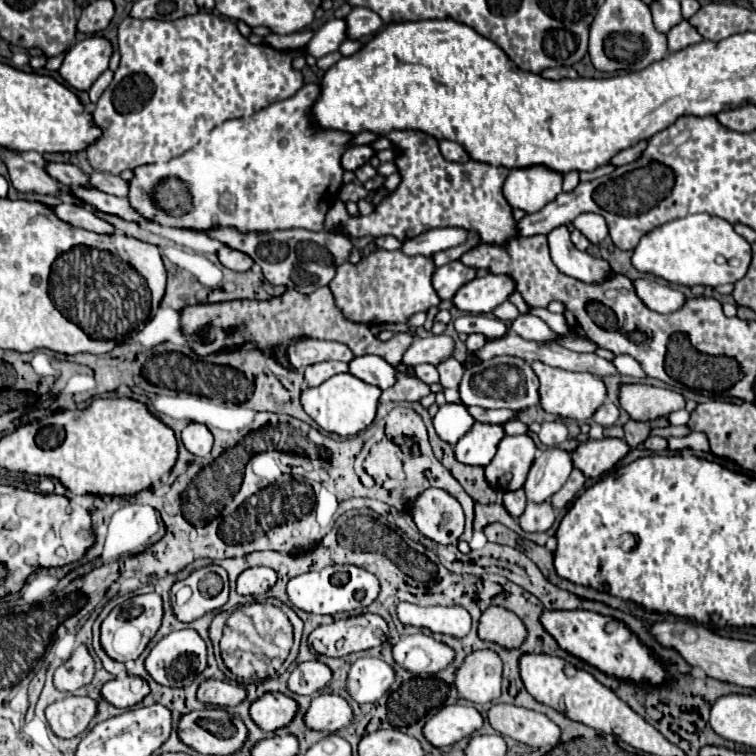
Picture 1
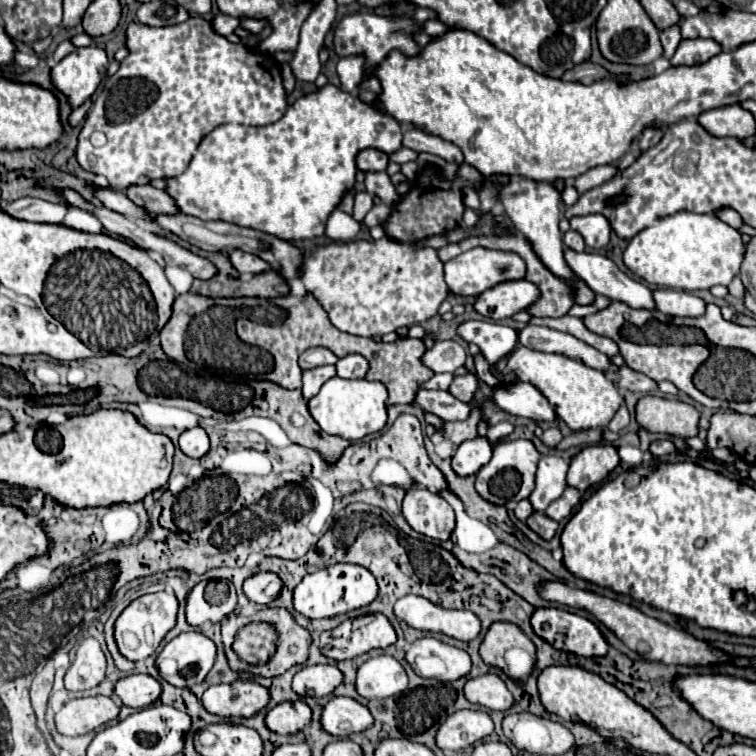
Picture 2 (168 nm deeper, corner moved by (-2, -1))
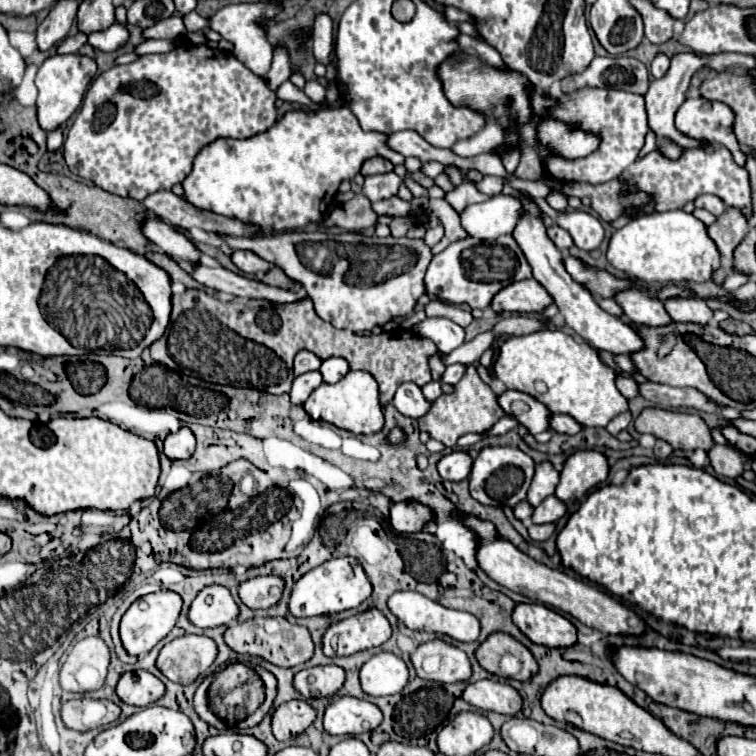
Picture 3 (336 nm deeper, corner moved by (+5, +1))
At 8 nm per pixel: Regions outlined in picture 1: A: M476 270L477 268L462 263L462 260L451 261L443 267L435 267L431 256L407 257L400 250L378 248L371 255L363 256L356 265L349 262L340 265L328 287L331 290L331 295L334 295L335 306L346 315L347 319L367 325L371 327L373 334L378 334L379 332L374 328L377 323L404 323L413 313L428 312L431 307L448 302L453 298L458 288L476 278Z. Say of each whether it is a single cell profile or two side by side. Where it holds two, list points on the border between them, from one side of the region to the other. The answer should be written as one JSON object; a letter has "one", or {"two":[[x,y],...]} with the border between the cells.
{"A":{"two":[[437,267],[431,274],[430,281],[442,302]]}}

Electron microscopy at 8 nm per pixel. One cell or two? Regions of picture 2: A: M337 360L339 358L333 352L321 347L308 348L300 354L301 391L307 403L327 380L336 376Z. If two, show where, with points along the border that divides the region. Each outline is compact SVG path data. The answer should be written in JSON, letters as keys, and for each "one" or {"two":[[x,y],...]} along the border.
{"A":{"two":[[334,365],[319,365],[305,369],[302,372]]}}

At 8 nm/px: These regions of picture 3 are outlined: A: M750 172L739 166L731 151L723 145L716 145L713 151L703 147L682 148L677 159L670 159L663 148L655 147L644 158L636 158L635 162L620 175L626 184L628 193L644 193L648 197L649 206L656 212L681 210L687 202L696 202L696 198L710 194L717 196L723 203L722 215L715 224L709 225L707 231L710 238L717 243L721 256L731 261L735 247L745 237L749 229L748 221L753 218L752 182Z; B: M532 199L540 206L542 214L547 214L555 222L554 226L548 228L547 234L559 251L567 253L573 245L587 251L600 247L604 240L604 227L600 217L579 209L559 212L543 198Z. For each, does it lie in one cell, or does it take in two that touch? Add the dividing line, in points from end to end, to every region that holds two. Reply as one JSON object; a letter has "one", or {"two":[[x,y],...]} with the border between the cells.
{"A":{"two":[[723,206],[738,209],[748,220]]},"B":{"two":[[555,225],[562,227],[570,235],[574,244]]}}

